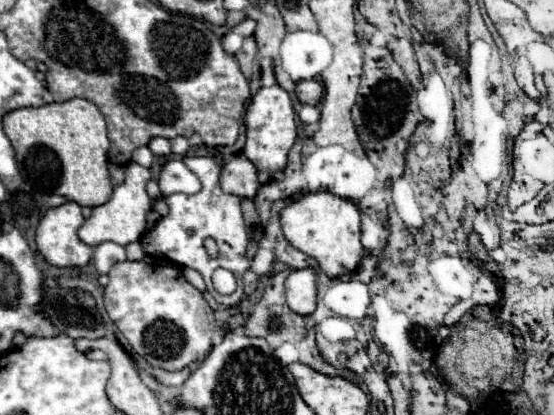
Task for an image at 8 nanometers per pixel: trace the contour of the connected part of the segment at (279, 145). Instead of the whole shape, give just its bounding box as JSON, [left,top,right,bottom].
[243,83,297,175]

